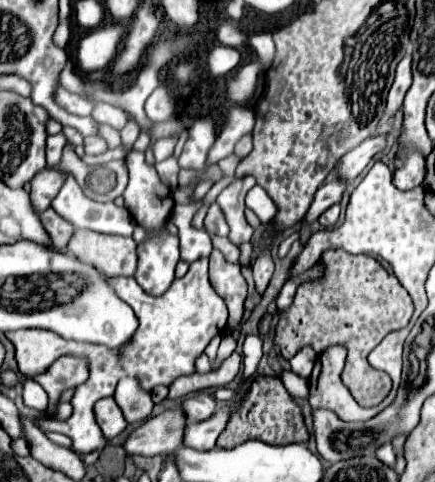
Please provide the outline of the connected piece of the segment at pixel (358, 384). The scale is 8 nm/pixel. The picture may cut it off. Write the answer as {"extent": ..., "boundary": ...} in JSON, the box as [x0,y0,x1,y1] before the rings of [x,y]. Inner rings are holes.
{"extent":[274,249,414,407],"boundary":[[[336,249],[336,251],[326,251],[322,255],[322,263],[326,265],[326,275],[316,283],[300,285],[296,295],[294,295],[292,305],[278,313],[278,325],[276,325],[274,343],[282,349],[284,359],[292,359],[298,353],[298,349],[302,349],[304,345],[312,347],[318,355],[331,345],[344,345],[346,351],[348,351],[348,357],[346,357],[346,369],[344,369],[342,381],[346,383],[346,387],[350,389],[350,393],[354,395],[354,399],[362,407],[378,405],[390,393],[392,379],[384,371],[372,369],[366,357],[384,339],[386,333],[390,333],[394,329],[402,329],[402,327],[408,325],[408,321],[412,317],[412,311],[414,311],[412,299],[406,293],[406,289],[402,289],[398,279],[394,275],[390,275],[370,255],[350,255],[350,253],[342,251],[342,249]]]}

